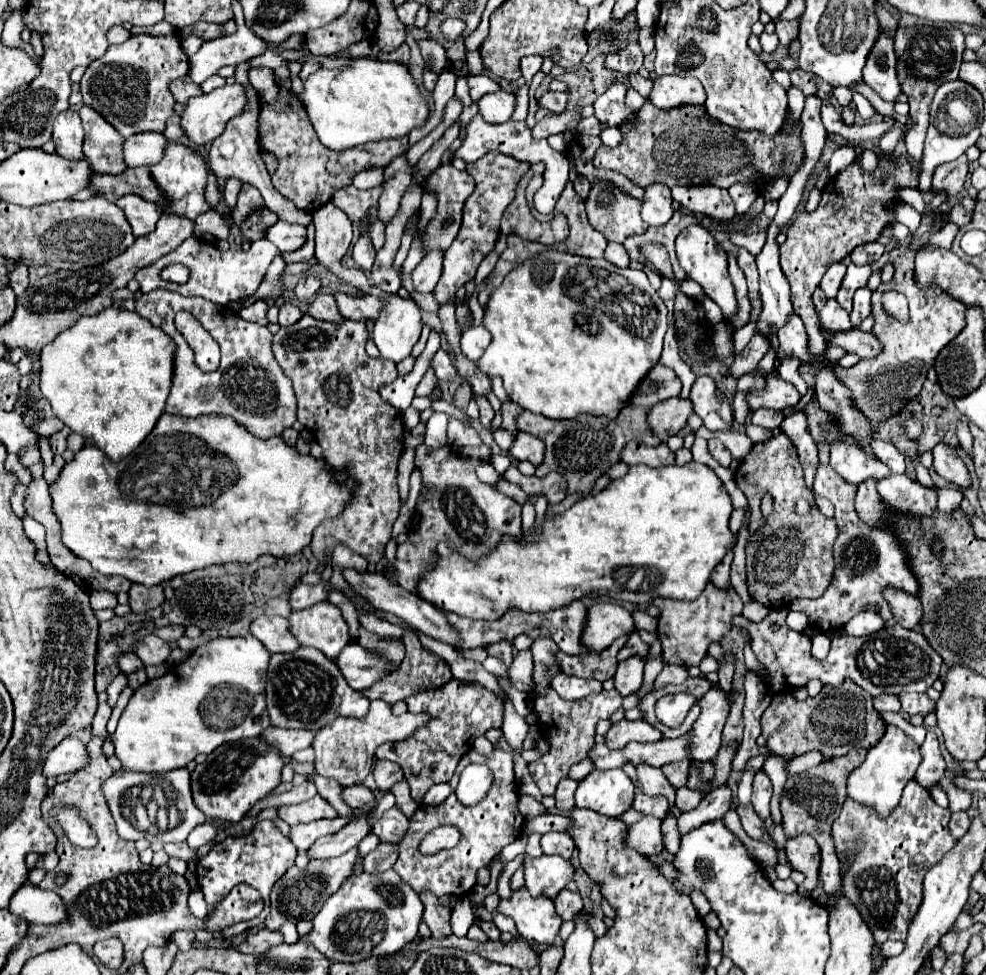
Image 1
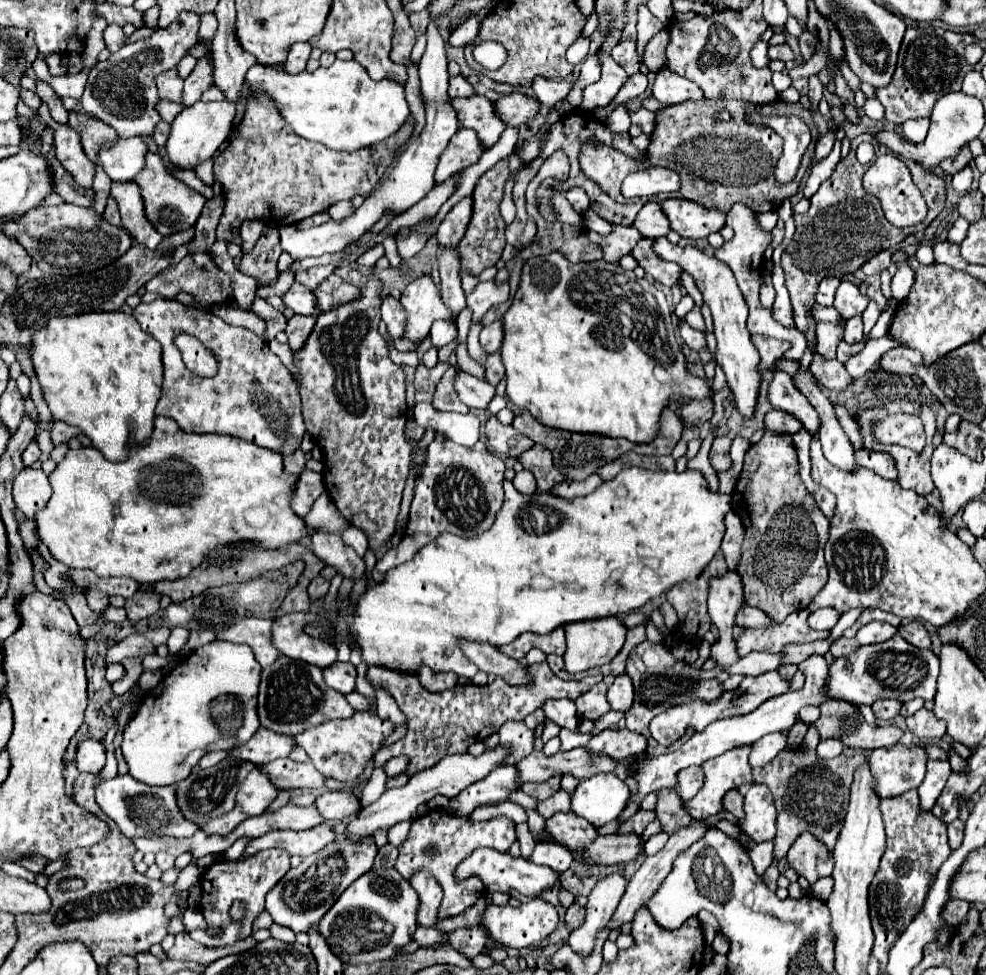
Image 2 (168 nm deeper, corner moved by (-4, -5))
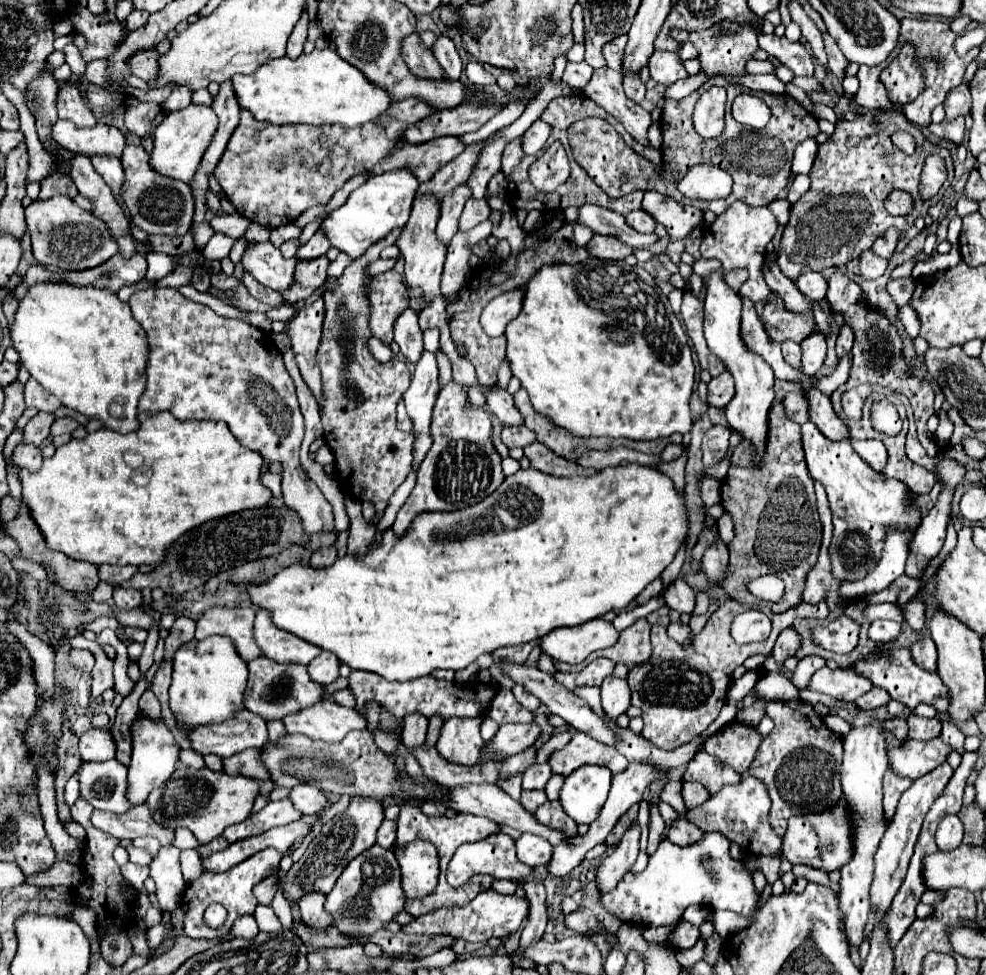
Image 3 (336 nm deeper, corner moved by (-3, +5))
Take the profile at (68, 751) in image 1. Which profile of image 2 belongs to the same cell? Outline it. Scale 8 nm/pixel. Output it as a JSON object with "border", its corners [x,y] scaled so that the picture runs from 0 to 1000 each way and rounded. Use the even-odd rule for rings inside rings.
{"border":[[[95,758],[83,760],[83,764],[77,770],[77,787],[83,793],[101,793],[103,787],[108,785],[108,772],[105,764]]]}

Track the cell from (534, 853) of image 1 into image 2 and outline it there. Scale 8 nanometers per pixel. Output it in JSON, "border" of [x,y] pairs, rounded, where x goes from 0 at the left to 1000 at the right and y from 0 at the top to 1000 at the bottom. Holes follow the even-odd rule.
{"border":[[[533,830],[535,836],[535,846],[543,863],[546,865],[547,856],[553,851],[554,839],[550,838],[545,832]]]}

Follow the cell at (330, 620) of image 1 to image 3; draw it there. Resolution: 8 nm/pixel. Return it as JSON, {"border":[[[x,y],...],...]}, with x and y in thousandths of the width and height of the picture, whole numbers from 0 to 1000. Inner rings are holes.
{"border":[[[269,625],[261,627],[259,633],[259,655],[269,674],[277,674],[279,678],[297,678],[311,682],[317,674],[326,670],[326,666],[297,649],[291,649],[277,641],[275,631]]]}

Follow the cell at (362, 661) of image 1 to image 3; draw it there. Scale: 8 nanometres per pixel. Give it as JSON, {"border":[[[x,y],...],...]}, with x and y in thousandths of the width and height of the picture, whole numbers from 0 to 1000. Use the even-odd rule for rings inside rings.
{"border":[[[328,668],[311,682],[311,686],[313,686],[313,692],[317,694],[317,698],[322,698],[326,703],[334,703],[344,694],[344,676],[338,674],[338,670]]]}

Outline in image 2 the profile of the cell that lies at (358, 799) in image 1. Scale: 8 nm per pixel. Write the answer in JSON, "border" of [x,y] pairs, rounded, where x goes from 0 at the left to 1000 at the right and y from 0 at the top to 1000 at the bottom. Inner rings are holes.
{"border":[[[329,811],[320,817],[318,828],[331,842],[345,842],[365,832],[365,822],[353,811]]]}

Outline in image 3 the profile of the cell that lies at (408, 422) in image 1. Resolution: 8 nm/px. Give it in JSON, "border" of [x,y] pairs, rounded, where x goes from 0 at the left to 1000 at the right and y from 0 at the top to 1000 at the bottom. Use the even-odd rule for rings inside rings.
{"border":[[[478,397],[474,405],[474,415],[476,417],[492,417],[492,409],[488,403],[488,397]]]}

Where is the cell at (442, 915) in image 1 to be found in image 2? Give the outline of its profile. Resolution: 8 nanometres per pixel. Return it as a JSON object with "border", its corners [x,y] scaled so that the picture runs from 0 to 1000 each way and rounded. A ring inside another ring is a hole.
{"border":[[[422,893],[418,897],[416,908],[422,912],[426,928],[424,928],[424,947],[428,951],[440,951],[444,947],[444,930],[448,926],[448,910],[434,893]]]}

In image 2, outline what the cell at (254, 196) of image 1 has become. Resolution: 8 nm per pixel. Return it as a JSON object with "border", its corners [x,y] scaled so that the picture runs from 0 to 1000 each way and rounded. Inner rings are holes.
{"border":[[[260,225],[245,229],[245,233],[243,233],[243,243],[245,243],[245,251],[243,253],[245,253],[245,262],[249,257],[254,257],[254,253],[258,253],[258,249],[262,247],[266,235],[268,235],[268,229],[266,227],[260,227]]]}

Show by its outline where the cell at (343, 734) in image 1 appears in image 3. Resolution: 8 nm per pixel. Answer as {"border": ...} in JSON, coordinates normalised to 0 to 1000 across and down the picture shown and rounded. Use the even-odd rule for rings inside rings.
{"border":[[[330,713],[328,719],[305,731],[289,735],[287,742],[291,752],[305,752],[330,762],[342,762],[354,750],[372,746],[372,737],[364,729],[342,723],[336,713]]]}

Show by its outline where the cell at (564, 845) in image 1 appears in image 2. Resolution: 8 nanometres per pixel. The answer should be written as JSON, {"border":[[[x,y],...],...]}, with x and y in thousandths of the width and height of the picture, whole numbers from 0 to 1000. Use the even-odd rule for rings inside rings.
{"border":[[[544,865],[540,877],[535,879],[538,885],[544,885],[544,887],[554,887],[558,889],[560,893],[574,893],[580,885],[580,877],[574,869],[566,867],[566,865]]]}

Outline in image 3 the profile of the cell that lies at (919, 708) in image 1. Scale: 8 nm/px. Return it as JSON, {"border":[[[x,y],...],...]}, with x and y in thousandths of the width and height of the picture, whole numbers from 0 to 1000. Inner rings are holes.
{"border":[[[924,731],[920,735],[920,744],[922,744],[922,756],[924,758],[940,760],[940,758],[952,756],[952,752],[954,752],[954,739],[950,735],[938,737],[938,735],[930,735],[928,731]]]}

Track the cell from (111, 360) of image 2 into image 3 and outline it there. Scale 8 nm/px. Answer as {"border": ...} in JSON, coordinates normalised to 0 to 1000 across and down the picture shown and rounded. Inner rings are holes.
{"border":[[[33,292],[25,307],[19,311],[15,331],[11,335],[13,356],[19,360],[21,374],[25,374],[31,387],[54,403],[66,417],[86,426],[88,430],[102,432],[109,440],[131,444],[141,438],[139,413],[149,399],[149,368],[151,354],[145,335],[133,321],[131,311],[125,311],[119,303],[94,294],[78,292]]]}

